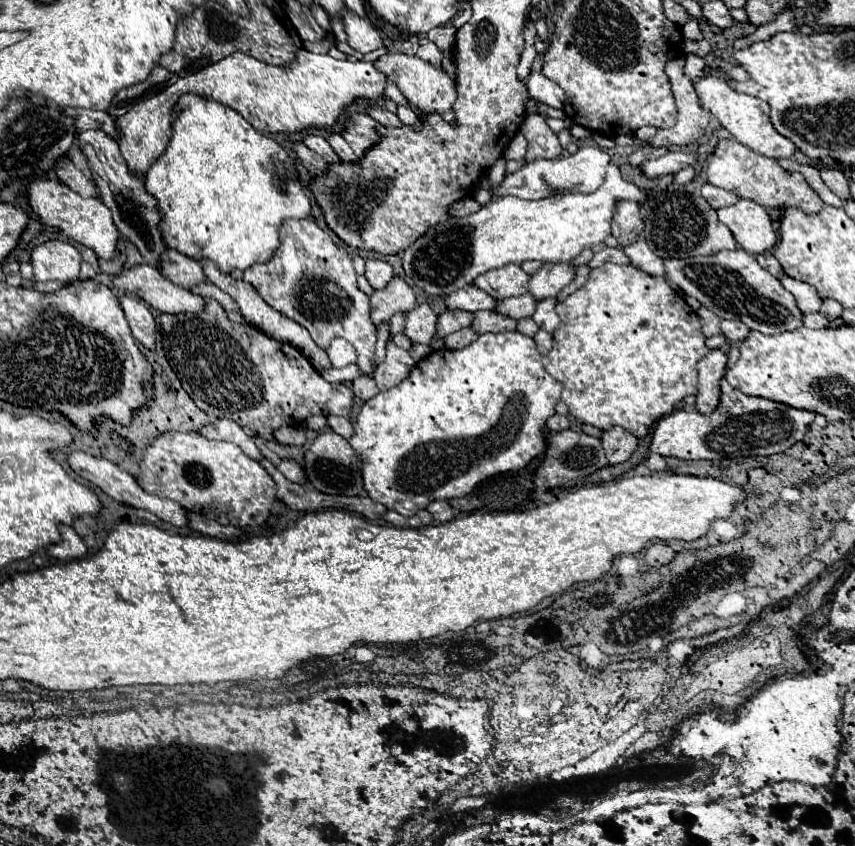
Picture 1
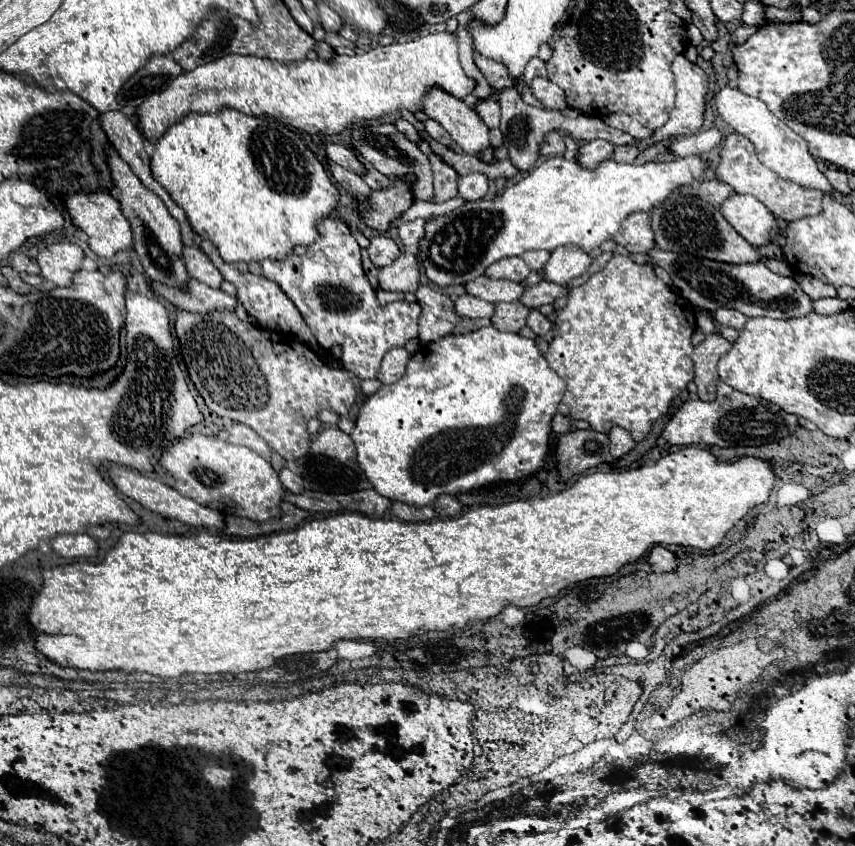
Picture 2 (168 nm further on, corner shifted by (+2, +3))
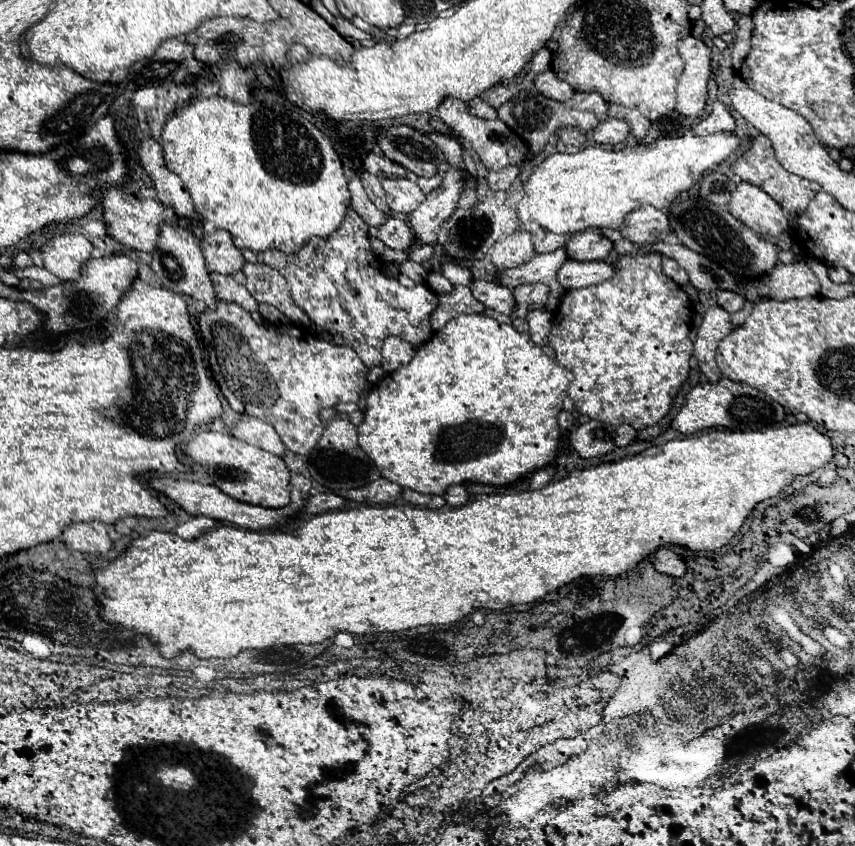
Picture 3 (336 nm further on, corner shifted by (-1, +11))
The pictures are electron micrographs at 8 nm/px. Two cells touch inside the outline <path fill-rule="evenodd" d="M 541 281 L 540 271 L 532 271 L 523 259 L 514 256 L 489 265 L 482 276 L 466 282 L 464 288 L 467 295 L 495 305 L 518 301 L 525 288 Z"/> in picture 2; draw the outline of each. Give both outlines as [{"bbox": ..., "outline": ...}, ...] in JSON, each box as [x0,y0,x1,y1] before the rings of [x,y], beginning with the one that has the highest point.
[{"bbox":[483,256,532,282],"outline":[[[514,256],[509,258],[503,258],[491,264],[485,269],[483,276],[487,276],[492,280],[510,280],[516,282],[522,282],[526,280],[526,277],[532,272],[529,266],[525,264],[523,259]]]},{"bbox":[465,271,541,304],"outline":[[[532,271],[525,281],[492,280],[487,276],[478,276],[477,279],[465,283],[465,292],[469,296],[476,296],[490,304],[500,302],[516,302],[523,294],[525,288],[541,283],[540,271]]]}]

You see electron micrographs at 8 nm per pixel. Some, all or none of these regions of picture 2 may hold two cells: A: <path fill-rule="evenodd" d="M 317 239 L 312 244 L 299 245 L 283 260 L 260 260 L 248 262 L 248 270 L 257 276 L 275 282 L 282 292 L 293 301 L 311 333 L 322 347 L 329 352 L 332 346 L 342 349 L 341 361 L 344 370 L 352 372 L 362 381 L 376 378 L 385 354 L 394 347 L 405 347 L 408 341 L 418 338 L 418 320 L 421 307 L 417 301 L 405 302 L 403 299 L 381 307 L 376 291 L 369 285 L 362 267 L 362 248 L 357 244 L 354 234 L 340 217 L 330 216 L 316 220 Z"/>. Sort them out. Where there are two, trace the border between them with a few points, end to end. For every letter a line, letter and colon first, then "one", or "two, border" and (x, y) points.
A: one

